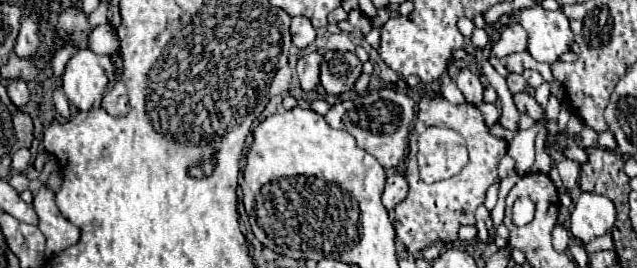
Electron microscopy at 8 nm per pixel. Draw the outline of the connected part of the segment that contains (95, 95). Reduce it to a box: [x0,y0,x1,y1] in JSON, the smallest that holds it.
[62,49,114,111]

